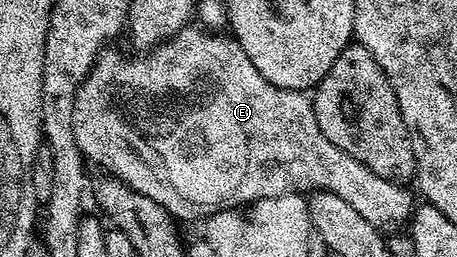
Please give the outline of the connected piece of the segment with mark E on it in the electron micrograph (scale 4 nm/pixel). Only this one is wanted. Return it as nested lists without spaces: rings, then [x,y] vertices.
[[[189,24],[180,29],[173,38],[165,38],[163,42],[151,47],[147,52],[123,54],[122,51],[111,50],[111,48],[101,50],[90,72],[82,80],[74,100],[74,140],[85,159],[91,165],[93,162],[94,165],[101,166],[111,177],[121,178],[131,190],[138,191],[144,198],[154,200],[154,204],[158,204],[166,213],[180,220],[196,218],[199,214],[207,216],[218,213],[220,210],[235,210],[243,207],[243,202],[252,204],[266,200],[267,197],[282,196],[284,193],[303,195],[305,192],[314,191],[338,195],[342,200],[346,200],[346,204],[350,204],[350,208],[354,208],[354,212],[358,212],[358,216],[362,216],[362,220],[366,220],[371,226],[377,228],[385,228],[384,226],[400,228],[403,227],[400,226],[403,222],[405,225],[411,219],[414,213],[414,201],[412,202],[412,194],[408,188],[390,180],[382,180],[382,176],[370,172],[366,164],[354,160],[354,156],[330,144],[322,128],[318,128],[312,100],[307,93],[299,90],[283,90],[270,84],[270,80],[266,80],[266,76],[262,76],[262,72],[258,72],[258,68],[250,64],[250,56],[242,52],[235,38],[231,36],[219,38],[216,34],[219,33],[209,32],[196,24]]]

